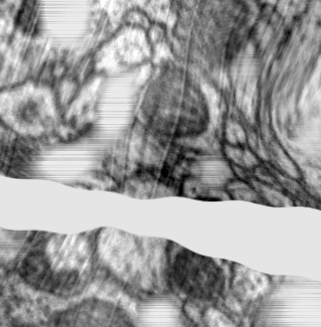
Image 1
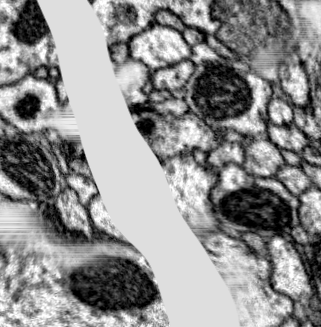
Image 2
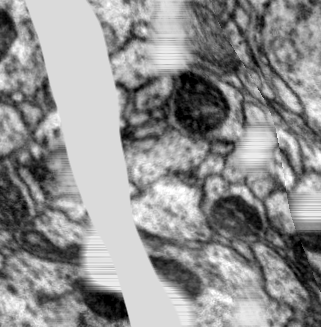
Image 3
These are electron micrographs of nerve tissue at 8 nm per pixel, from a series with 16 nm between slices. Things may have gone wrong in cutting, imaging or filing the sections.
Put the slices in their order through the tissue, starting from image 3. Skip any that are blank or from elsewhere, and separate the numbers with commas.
3, 1, 2

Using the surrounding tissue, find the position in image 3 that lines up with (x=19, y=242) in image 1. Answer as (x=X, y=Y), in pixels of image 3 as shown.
(x=6, y=224)

